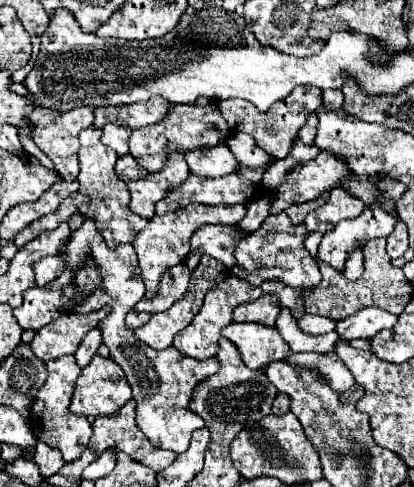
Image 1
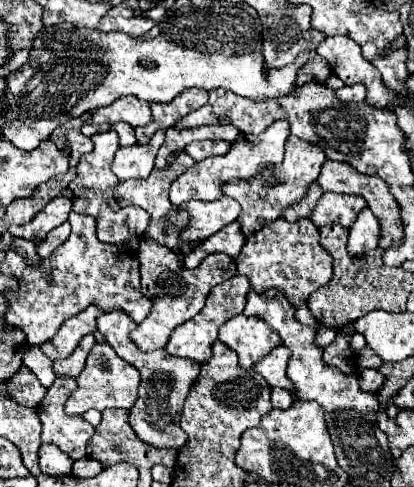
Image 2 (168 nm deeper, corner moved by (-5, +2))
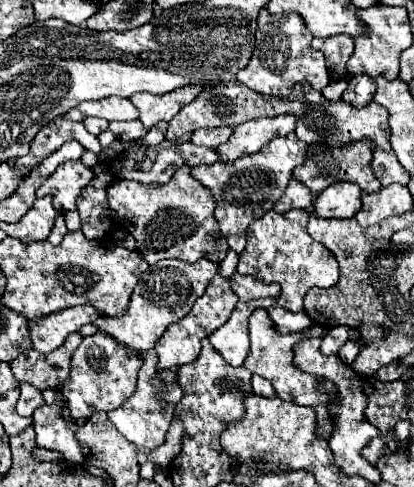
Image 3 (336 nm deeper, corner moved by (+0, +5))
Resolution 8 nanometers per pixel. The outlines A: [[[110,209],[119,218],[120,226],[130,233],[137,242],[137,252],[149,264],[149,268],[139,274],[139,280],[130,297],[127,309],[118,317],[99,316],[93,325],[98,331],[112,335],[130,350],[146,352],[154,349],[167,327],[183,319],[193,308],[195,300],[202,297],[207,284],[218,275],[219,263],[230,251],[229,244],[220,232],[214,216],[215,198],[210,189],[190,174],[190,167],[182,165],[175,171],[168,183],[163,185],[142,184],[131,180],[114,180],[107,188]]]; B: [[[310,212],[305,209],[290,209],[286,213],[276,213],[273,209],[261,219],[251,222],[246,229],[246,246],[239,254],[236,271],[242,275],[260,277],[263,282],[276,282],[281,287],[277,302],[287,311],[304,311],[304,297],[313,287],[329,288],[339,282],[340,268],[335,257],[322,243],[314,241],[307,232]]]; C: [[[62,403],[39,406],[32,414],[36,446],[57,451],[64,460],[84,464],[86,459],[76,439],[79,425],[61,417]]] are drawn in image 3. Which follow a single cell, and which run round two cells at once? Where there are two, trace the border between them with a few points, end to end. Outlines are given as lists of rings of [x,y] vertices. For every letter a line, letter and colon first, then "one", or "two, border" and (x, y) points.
A: two, border (149, 264), (165, 258), (176, 258), (186, 262), (193, 262), (202, 257), (218, 264)
B: one
C: one

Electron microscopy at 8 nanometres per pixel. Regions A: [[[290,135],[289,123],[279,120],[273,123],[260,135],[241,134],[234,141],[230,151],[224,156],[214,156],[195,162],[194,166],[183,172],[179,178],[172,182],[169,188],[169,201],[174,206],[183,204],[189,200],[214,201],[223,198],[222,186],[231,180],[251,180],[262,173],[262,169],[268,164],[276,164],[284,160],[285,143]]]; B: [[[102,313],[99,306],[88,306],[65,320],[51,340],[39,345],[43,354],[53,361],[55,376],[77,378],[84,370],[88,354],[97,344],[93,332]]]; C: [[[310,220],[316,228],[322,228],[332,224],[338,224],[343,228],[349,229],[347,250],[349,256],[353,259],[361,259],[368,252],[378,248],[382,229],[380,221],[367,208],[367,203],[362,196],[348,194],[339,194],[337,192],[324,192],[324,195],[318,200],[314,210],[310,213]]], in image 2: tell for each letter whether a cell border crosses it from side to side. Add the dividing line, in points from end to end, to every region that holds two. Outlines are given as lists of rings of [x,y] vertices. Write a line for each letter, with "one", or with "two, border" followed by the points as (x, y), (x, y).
A: one
B: two, border (92, 334), (86, 334), (76, 344), (75, 349), (66, 357), (53, 361)
C: two, border (366, 206), (356, 217), (349, 228)

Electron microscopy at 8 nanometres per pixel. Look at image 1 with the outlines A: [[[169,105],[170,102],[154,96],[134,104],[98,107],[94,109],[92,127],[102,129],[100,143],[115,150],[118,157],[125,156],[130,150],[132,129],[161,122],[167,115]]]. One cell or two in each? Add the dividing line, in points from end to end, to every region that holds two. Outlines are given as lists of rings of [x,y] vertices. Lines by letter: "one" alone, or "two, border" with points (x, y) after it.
A: two, border (101, 128), (106, 123), (111, 122), (118, 125), (126, 125), (131, 129)

